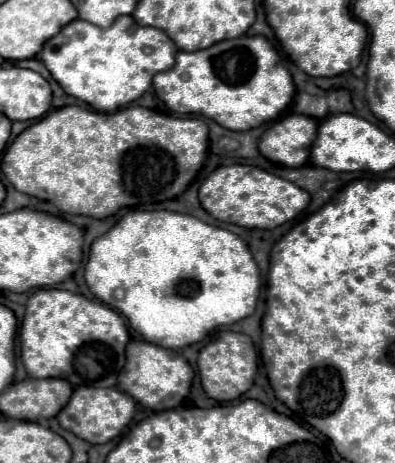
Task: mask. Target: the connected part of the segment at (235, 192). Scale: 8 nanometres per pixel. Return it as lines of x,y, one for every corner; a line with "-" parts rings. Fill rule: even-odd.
229,165
215,169
199,189
199,201
207,213
225,223
241,227
275,229
299,217
309,205
309,193
291,181
251,165

